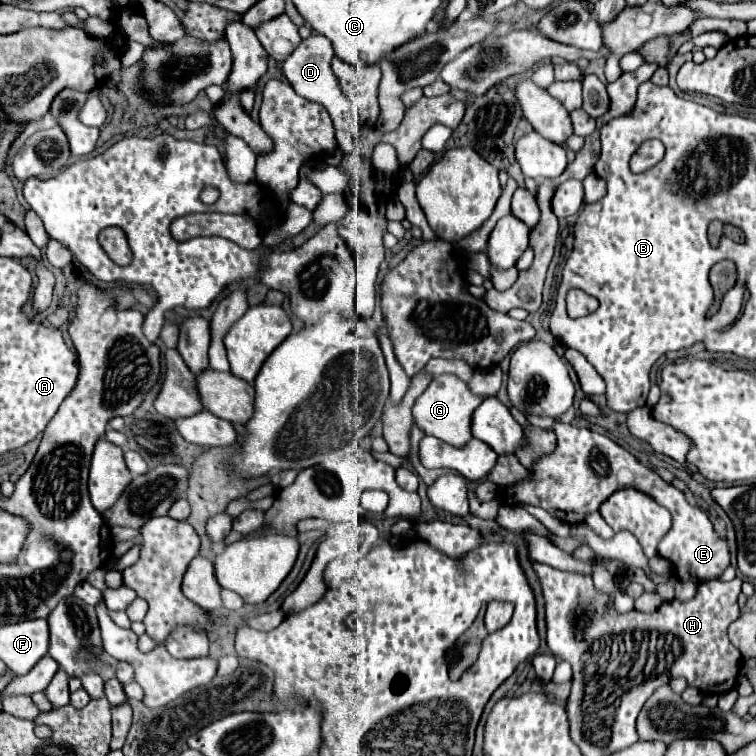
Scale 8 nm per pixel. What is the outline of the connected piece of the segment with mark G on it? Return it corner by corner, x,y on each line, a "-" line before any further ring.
443,374
431,380
427,390
415,400
411,412
417,428
423,430
427,436
435,436
451,446
463,446
467,440
471,440
469,418
473,414
473,408
477,408
477,404
481,404
481,400
477,400
477,396
469,392
463,380
457,380
457,376

